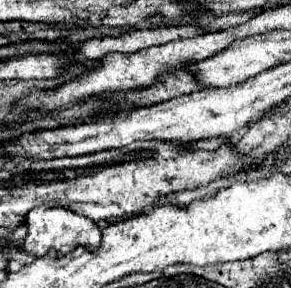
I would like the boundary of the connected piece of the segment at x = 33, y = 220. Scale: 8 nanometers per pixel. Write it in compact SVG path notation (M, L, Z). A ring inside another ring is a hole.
M35 206L27 214L27 228L29 234L25 238L23 248L35 256L45 256L49 250L57 250L59 254L67 254L77 246L85 246L89 250L95 250L101 244L101 230L95 222L83 218L83 214L75 214L73 210L65 206Z

